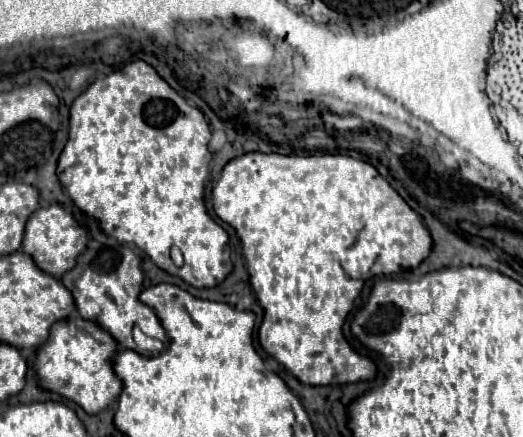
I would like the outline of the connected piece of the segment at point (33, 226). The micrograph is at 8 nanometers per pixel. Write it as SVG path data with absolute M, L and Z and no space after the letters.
M61 204L41 206L27 220L23 252L29 254L43 272L55 278L61 278L67 270L75 266L75 260L85 250L85 246L87 246L87 230L81 228L79 222L73 218L73 214L69 214Z

